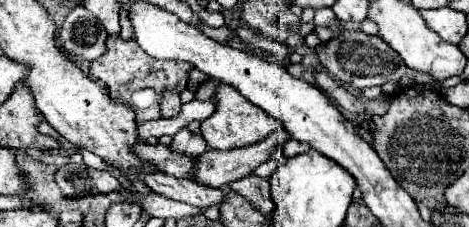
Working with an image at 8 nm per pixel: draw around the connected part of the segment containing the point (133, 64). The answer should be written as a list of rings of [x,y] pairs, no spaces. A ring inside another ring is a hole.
[[[108,37],[106,39],[106,53],[102,57],[98,57],[92,65],[90,65],[90,75],[104,83],[110,97],[116,101],[116,103],[122,103],[126,107],[132,107],[132,93],[138,91],[138,89],[154,89],[156,91],[156,101],[152,105],[146,107],[146,111],[140,111],[140,109],[134,109],[136,115],[138,115],[138,123],[142,121],[148,121],[148,119],[160,119],[160,99],[162,99],[162,93],[156,89],[156,83],[152,85],[152,77],[148,77],[148,73],[144,73],[142,69],[154,69],[154,71],[164,71],[160,73],[160,77],[166,77],[166,89],[170,85],[170,89],[174,87],[174,65],[180,65],[180,91],[186,89],[186,83],[188,83],[188,71],[192,69],[190,63],[184,63],[184,61],[160,61],[160,59],[154,59],[150,55],[146,55],[140,45],[136,41],[122,41],[120,37]],[[168,75],[170,75],[170,83],[168,83]]]

